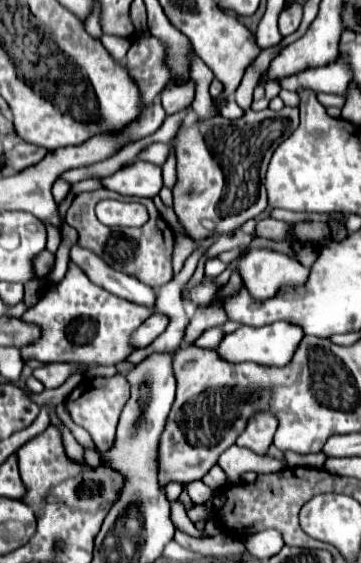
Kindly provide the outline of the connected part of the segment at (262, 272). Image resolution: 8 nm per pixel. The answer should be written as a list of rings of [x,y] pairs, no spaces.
[[[251,248],[231,262],[231,270],[239,272],[253,298],[267,300],[285,284],[301,284],[309,276],[309,268],[295,258],[269,248]]]

